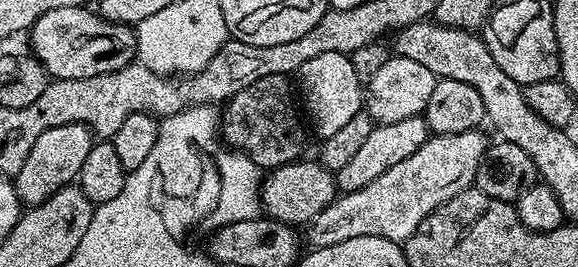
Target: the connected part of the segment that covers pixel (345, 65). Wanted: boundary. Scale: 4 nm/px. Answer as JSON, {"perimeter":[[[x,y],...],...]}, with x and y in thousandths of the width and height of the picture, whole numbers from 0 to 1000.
{"perimeter":[[[554,199],[554,213],[526,228],[512,270],[512,326],[528,427],[540,464],[542,502],[545,491],[552,524],[574,513],[574,498],[583,498],[597,461],[609,453],[609,438],[616,438],[616,423],[630,401],[628,300],[621,296],[616,258],[609,251],[604,206],[595,199]]]}

